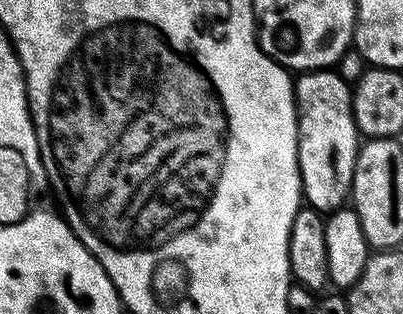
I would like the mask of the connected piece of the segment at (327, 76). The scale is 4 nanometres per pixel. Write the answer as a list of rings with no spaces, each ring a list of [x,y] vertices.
[[[306,70],[299,76],[302,77],[297,77],[294,80],[294,103],[298,106],[298,169],[302,179],[302,195],[309,207],[315,208],[317,212],[329,214],[338,211],[339,208],[343,207],[351,199],[350,187],[352,186],[354,167],[356,166],[356,158],[358,157],[358,149],[360,147],[360,133],[354,121],[354,111],[352,110],[352,102],[354,101],[352,88],[334,70]]]

